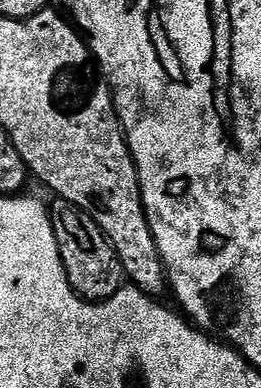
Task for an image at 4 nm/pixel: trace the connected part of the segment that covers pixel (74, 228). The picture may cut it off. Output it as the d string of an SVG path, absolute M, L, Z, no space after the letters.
M62 200L55 203L57 204L51 208L54 217L53 229L60 257L63 258L64 272L68 276L68 284L77 296L88 303L109 300L123 286L125 278L117 252L87 213Z

